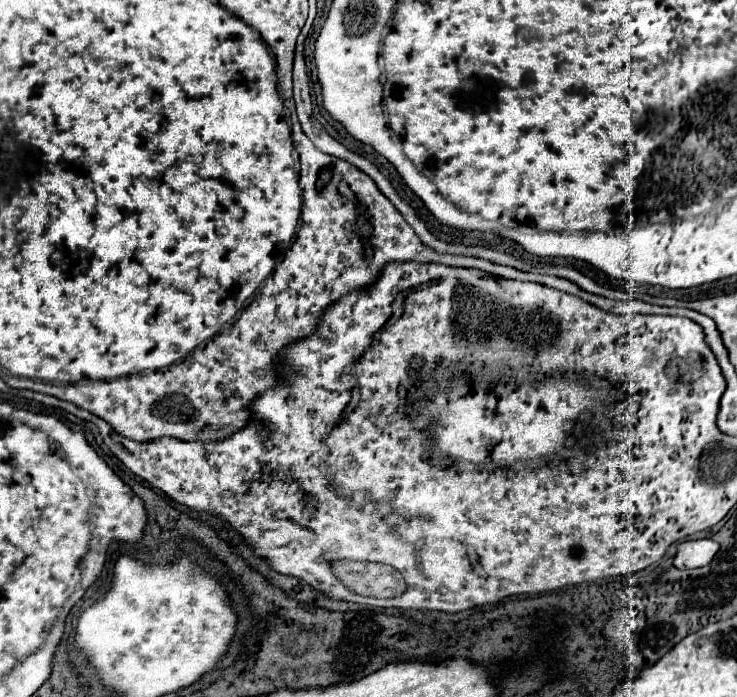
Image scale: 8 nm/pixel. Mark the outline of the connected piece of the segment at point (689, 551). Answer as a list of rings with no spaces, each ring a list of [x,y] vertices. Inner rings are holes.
[[[702,538],[702,540],[684,540],[678,542],[678,552],[674,556],[674,566],[678,570],[692,570],[692,568],[700,568],[706,566],[718,552],[718,544],[710,538]]]

